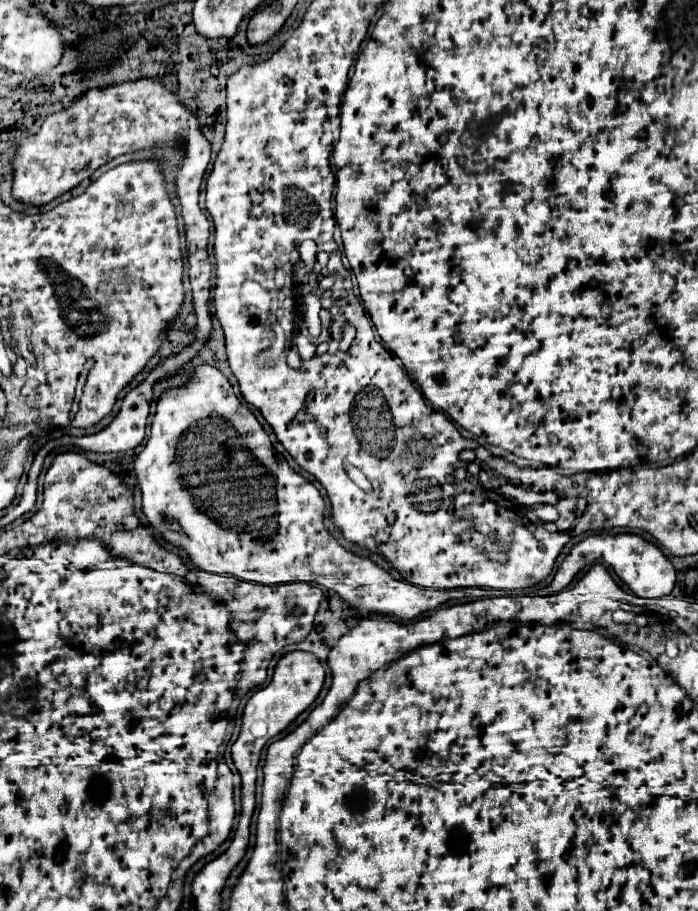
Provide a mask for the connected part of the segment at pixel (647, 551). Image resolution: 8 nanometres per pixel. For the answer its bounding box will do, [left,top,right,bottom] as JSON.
[537,534,677,598]

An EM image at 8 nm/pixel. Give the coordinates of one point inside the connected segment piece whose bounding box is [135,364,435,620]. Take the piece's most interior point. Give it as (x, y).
(205, 443)

